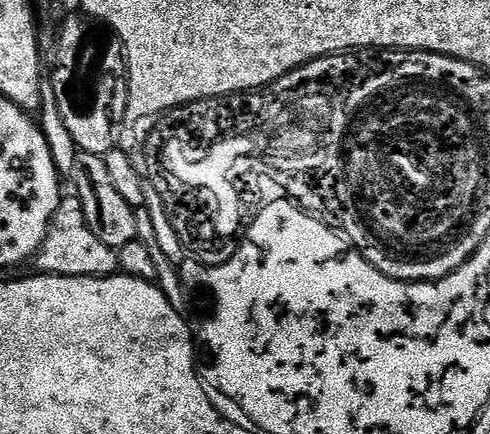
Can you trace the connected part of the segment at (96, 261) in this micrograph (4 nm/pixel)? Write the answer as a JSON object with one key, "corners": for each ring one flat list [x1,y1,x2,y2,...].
{"corners":[[77,195,63,196,56,207,56,215,48,223,44,243,36,254,38,273,51,273,65,277,112,277,119,272,119,250,108,247,108,243,96,239,84,219,84,207]]}

